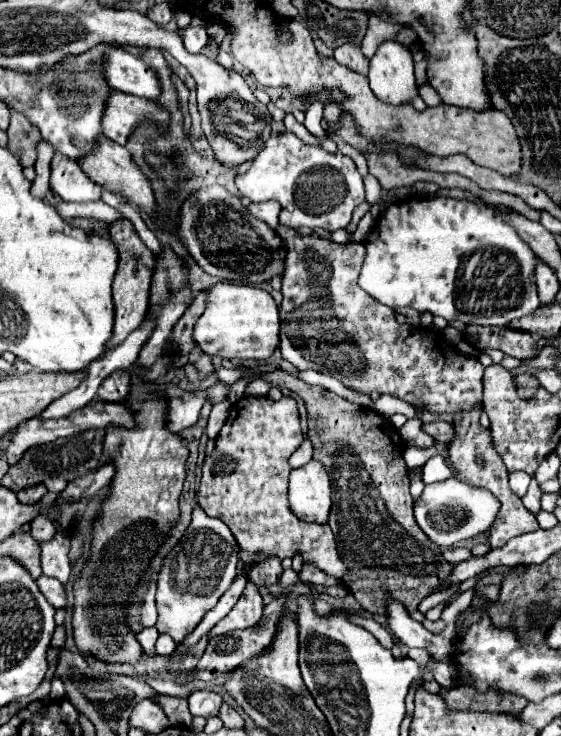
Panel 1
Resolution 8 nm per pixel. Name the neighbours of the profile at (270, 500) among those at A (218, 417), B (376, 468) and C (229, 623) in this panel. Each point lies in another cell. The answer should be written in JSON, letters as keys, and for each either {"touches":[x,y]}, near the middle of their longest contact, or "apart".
{"A":{"touches":[225,422]},"B":{"touches":[337,549]},"C":{"touches":[232,607]}}

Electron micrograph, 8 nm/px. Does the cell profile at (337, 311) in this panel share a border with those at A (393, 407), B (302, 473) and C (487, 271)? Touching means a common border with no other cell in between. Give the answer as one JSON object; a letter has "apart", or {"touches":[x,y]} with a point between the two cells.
{"A":{"touches":[394,396]},"B":"apart","C":{"touches":[366,291]}}

